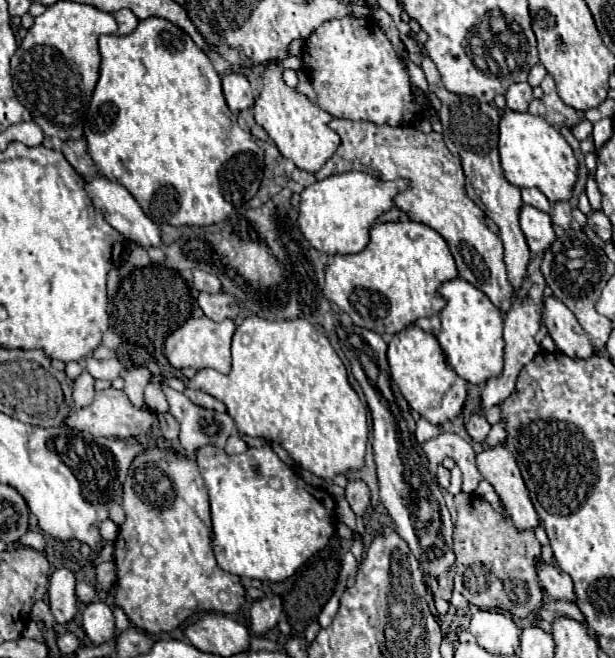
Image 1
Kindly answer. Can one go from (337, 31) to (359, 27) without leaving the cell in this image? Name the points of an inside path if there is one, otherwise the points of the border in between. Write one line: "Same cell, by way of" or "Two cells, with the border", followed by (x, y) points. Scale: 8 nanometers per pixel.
Same cell, by way of (351, 46), (361, 36)

